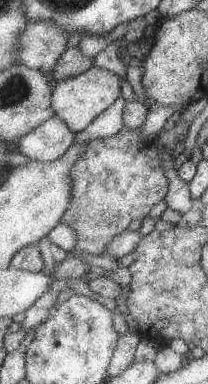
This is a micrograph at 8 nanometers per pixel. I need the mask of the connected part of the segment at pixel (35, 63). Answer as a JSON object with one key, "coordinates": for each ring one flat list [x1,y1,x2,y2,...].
{"coordinates":[[50,21,28,23,17,40,17,62,49,74,55,62,68,50,68,37,61,27]]}

